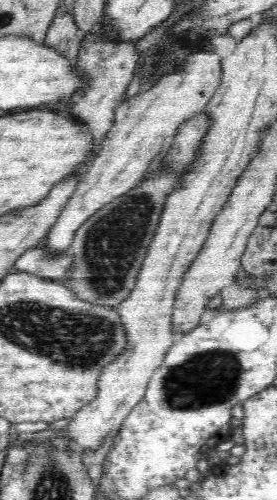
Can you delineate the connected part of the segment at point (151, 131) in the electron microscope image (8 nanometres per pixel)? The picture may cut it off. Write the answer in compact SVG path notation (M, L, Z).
M195 48L182 58L181 67L175 73L163 75L149 90L140 91L136 96L122 102L115 110L115 123L105 137L103 149L90 162L88 171L77 185L77 191L69 197L65 209L44 237L43 248L47 252L65 252L77 229L96 211L137 187L153 159L164 151L179 127L195 113L205 109L221 76L222 59L219 55Z

